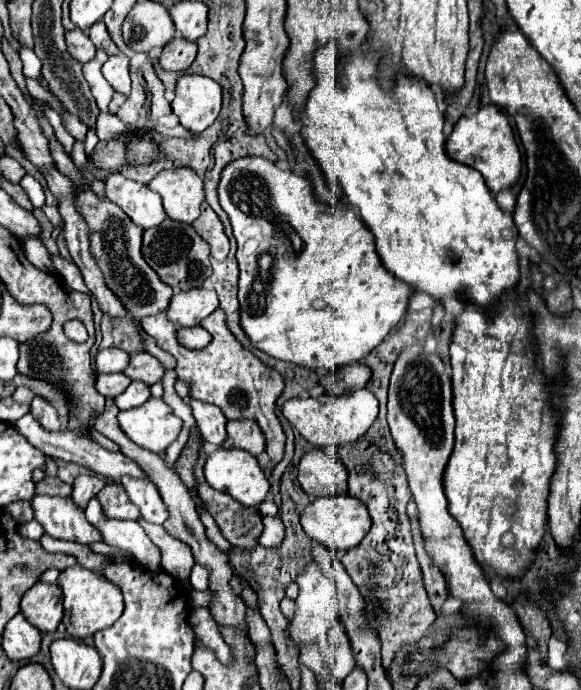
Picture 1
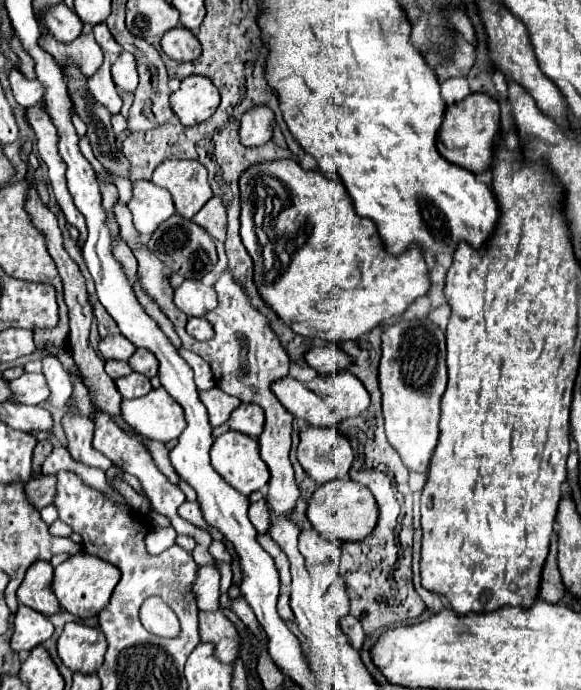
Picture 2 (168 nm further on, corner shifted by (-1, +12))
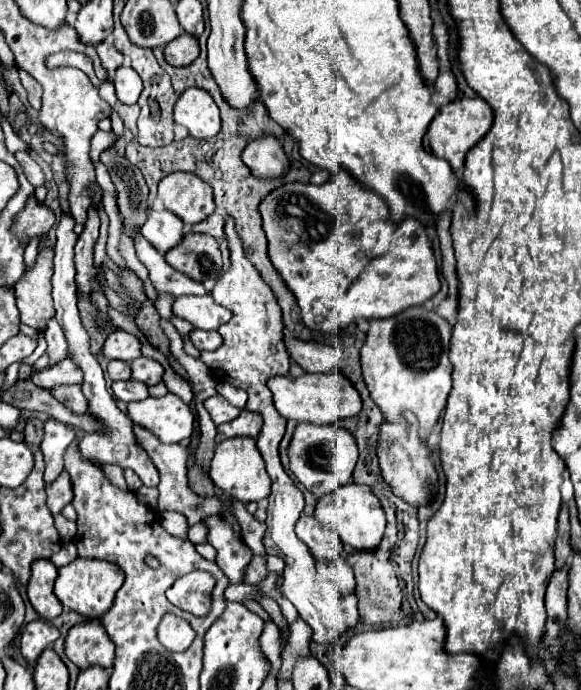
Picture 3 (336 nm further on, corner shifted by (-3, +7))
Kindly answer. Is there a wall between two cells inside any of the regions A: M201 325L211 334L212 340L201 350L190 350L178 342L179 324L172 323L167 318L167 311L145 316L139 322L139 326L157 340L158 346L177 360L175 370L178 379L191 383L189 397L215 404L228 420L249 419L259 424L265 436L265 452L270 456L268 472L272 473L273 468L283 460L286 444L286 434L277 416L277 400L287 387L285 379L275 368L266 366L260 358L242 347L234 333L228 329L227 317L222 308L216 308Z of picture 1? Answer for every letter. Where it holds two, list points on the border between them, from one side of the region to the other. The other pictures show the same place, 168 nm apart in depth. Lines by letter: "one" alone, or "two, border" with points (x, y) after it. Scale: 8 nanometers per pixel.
A: one

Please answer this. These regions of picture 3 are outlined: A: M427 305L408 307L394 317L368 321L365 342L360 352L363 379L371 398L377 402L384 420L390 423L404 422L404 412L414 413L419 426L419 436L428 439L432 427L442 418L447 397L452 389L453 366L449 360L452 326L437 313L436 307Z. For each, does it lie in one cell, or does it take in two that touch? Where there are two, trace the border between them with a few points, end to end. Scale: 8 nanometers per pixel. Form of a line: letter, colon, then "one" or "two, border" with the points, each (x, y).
A: one

